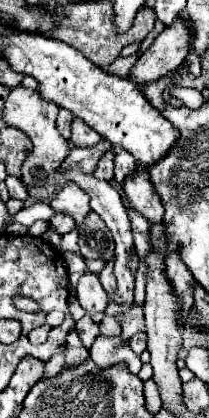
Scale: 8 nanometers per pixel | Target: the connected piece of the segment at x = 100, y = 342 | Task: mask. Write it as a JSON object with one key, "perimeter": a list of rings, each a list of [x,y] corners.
{"perimeter":[[[122,334],[114,336],[114,338],[106,338],[106,336],[96,336],[92,348],[90,348],[90,360],[94,360],[98,366],[108,368],[114,366],[118,362],[126,362],[132,374],[138,374],[142,368],[142,360],[140,356],[136,356],[130,348],[130,342],[122,338]]]}

